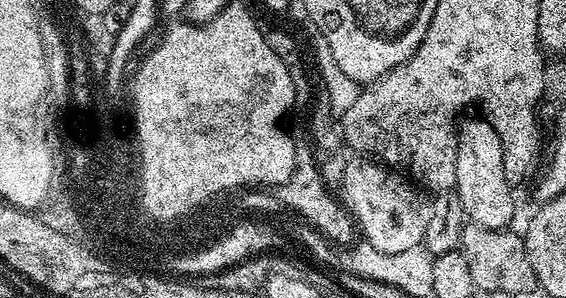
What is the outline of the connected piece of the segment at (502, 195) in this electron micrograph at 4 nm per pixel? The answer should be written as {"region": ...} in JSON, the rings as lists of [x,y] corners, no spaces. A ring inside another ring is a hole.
{"region":[[[486,118],[464,120],[460,133],[454,136],[455,187],[464,207],[464,215],[479,228],[507,229],[516,212],[512,201],[513,185],[506,178],[502,142],[494,126]]]}

